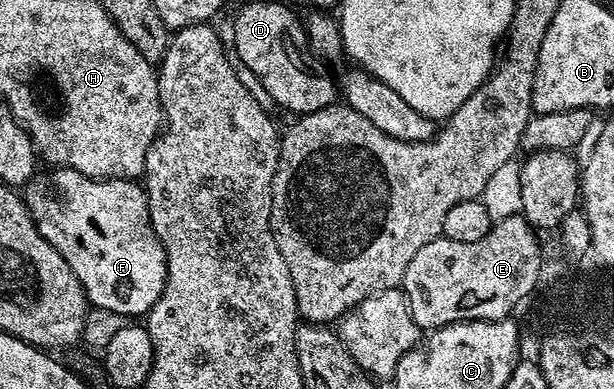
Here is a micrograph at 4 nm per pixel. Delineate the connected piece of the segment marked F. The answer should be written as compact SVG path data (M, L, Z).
M78 170L40 172L22 190L38 232L70 264L97 310L147 315L160 299L162 247L146 216L146 191L139 181L91 178Z

